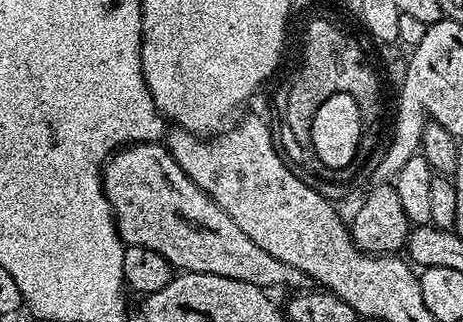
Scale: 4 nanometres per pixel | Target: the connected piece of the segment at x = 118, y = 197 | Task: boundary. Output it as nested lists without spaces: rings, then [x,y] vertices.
[[[142,141],[135,145],[124,146],[106,160],[101,175],[101,185],[105,189],[105,198],[113,209],[113,220],[117,223],[117,233],[125,245],[135,247],[151,247],[151,251],[159,251],[163,259],[173,264],[174,270],[187,273],[206,273],[207,275],[223,275],[227,279],[239,279],[243,283],[251,283],[266,291],[274,291],[280,285],[286,285],[292,291],[307,291],[312,288],[313,280],[299,267],[291,267],[291,263],[283,263],[283,259],[275,259],[275,255],[267,255],[259,243],[251,243],[243,231],[207,194],[194,183],[189,176],[175,163],[168,148],[164,144]]]

